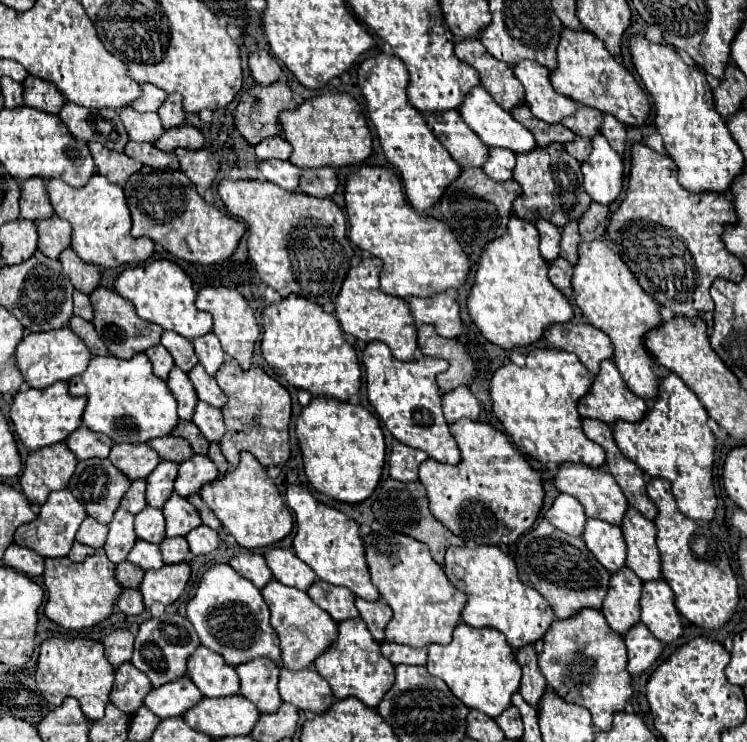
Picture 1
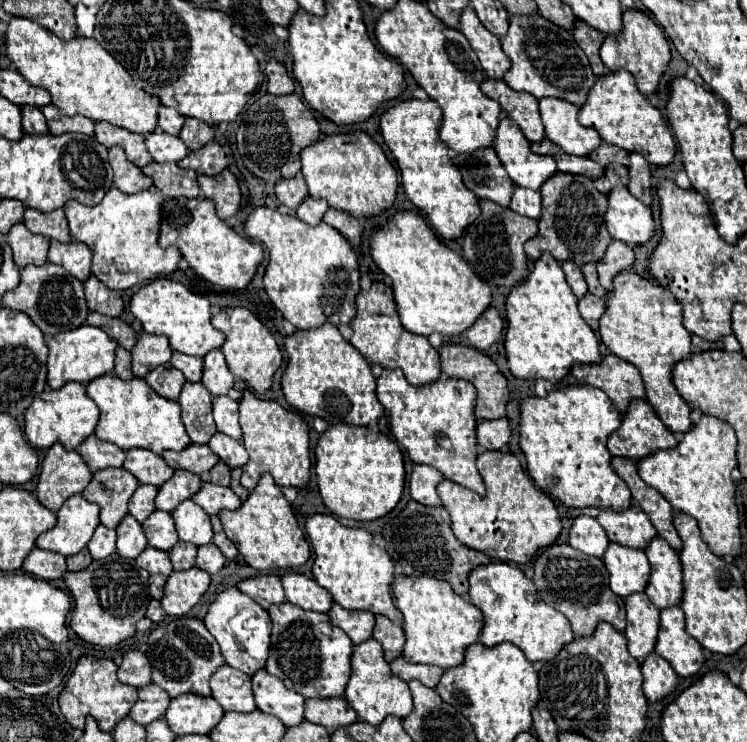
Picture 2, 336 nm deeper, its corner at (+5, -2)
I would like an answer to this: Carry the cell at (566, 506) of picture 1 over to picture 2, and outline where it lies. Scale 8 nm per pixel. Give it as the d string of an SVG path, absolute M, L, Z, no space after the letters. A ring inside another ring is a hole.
M579 515L573 519L573 525L569 529L569 545L587 555L603 557L609 539L605 535L605 529L597 523L595 517Z

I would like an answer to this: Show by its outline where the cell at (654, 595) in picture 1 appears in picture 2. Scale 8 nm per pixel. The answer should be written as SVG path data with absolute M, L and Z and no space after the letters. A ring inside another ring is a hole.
M679 605L661 611L655 651L671 663L677 675L689 677L701 669L705 657L701 645L685 631L683 619L683 609Z

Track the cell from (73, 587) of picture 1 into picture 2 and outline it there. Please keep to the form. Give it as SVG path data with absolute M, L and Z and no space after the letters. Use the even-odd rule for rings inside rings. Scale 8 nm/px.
M119 553L109 555L103 561L93 561L83 571L67 571L63 575L65 587L73 597L73 611L69 627L87 643L113 647L135 633L135 623L145 617L149 597L149 573L143 571L133 559L125 559Z

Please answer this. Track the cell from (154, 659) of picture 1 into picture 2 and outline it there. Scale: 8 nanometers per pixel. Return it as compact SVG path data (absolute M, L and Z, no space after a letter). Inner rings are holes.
M177 617L171 621L165 621L157 625L149 637L147 637L147 651L145 651L149 663L151 663L151 675L153 683L159 685L169 693L169 697L183 695L183 693L195 693L195 695L211 695L209 689L209 677L217 667L225 663L221 657L219 645L213 639L213 635L205 629L203 621L195 617Z

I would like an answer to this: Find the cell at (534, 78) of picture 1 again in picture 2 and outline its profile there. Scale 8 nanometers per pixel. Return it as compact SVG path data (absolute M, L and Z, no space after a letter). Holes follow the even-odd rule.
M539 99L541 119L545 125L545 135L553 143L557 143L565 153L571 155L587 155L595 147L599 147L601 137L595 129L583 127L577 121L577 105L571 105L563 99Z

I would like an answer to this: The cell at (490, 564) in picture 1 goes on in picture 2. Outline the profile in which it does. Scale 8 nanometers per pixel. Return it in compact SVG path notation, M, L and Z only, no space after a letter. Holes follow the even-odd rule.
M493 561L475 567L469 575L469 599L483 611L485 623L479 641L487 647L509 641L517 645L529 661L549 661L575 637L565 615L543 603L533 581L527 579L519 567L511 567L509 563Z

